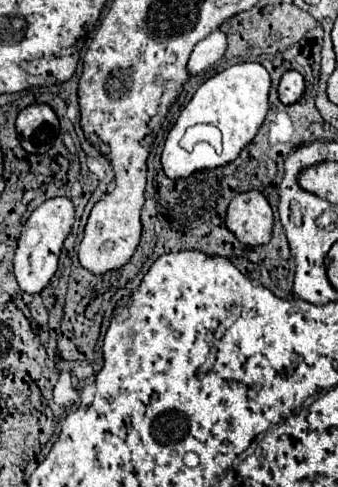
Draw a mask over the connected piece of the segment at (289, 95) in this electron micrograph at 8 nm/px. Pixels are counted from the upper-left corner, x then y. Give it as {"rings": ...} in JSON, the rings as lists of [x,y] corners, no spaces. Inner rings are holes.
{"rings":[[[288,70],[278,86],[278,96],[282,104],[294,104],[304,92],[304,78],[296,70]]]}

